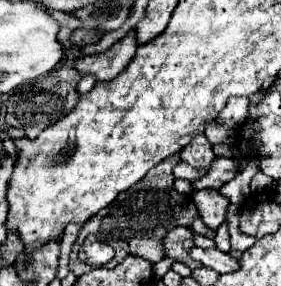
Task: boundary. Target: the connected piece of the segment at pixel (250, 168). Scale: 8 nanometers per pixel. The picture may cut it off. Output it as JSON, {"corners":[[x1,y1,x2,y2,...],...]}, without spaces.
{"corners":[[250,157,244,163,244,171,238,173,232,181,228,181,228,183,224,183,220,187,220,195,230,199,230,203,234,203,234,205,242,205,248,199,248,195,250,195,250,179,254,177,256,171,258,171,256,159]]}

